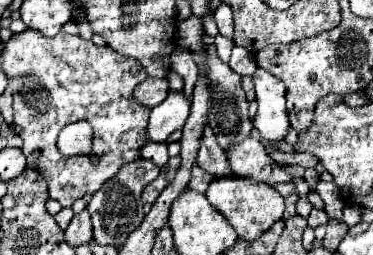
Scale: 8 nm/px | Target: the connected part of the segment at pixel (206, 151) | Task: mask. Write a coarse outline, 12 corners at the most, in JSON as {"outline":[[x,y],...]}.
{"outline":[[209,125],[197,165],[215,179],[235,177]]}

